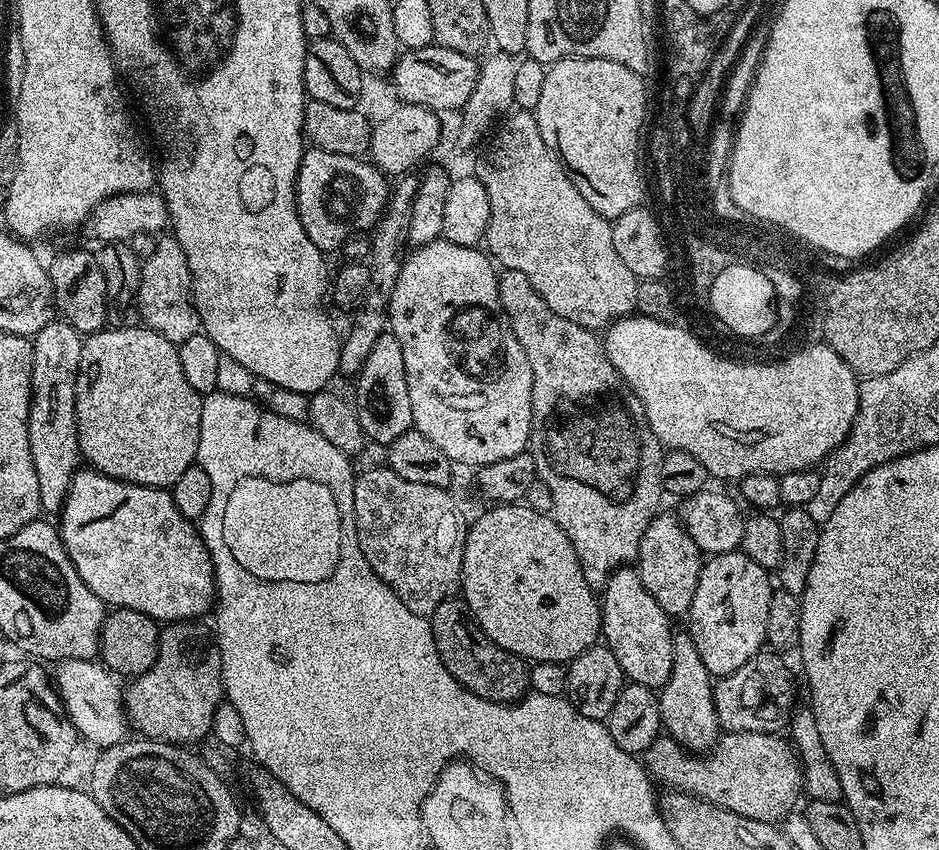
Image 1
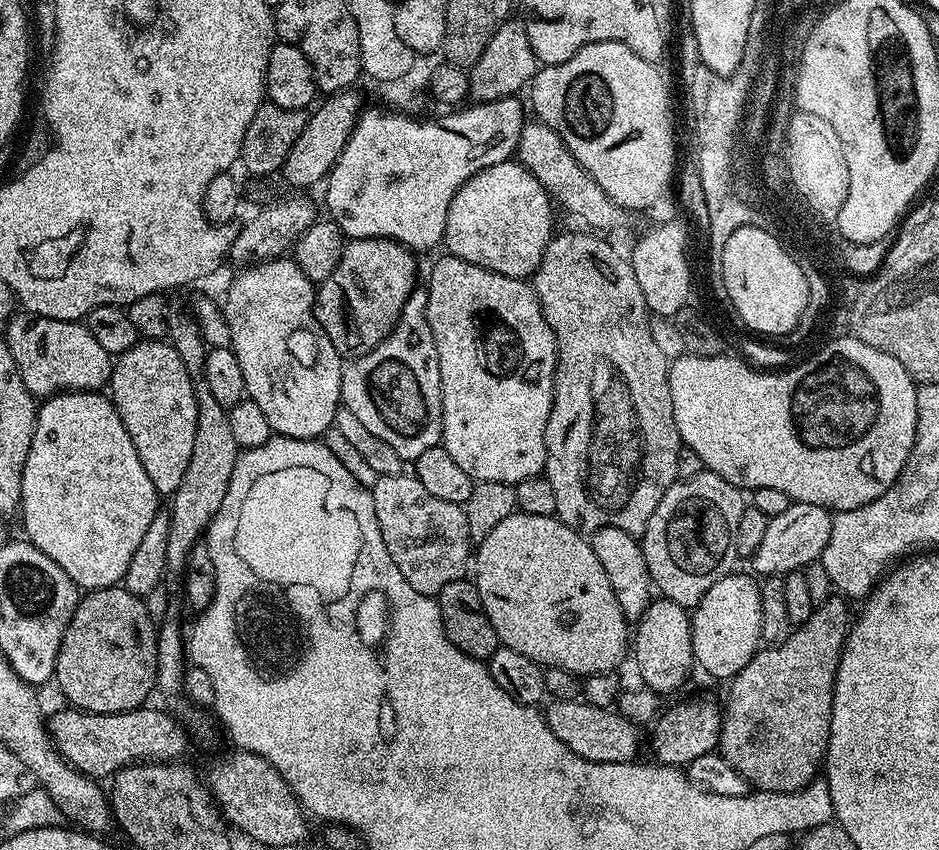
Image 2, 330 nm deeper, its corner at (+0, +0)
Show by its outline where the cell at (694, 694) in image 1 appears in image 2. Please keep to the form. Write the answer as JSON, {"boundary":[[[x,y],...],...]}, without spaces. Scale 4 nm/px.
{"boundary":[[[663,598],[653,599],[652,605],[634,624],[634,639],[631,651],[636,652],[636,668],[644,679],[643,687],[651,692],[676,692],[688,680],[696,659],[692,645],[692,618],[689,609],[678,606],[678,602]]]}

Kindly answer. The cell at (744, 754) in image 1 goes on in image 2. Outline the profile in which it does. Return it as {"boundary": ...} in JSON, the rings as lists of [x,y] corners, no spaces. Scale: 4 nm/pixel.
{"boundary":[[[552,700],[549,708],[543,709],[546,722],[554,736],[562,741],[574,754],[590,762],[631,764],[640,752],[638,724],[616,710],[605,710],[587,702],[576,700]]]}

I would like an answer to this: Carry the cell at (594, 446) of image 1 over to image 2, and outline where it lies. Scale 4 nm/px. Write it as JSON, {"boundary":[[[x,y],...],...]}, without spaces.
{"boundary":[[[580,230],[584,232],[564,232],[553,235],[552,241],[546,246],[544,256],[540,260],[539,266],[530,277],[530,283],[536,296],[540,299],[540,309],[546,318],[546,322],[550,326],[550,330],[554,330],[554,338],[556,339],[556,375],[552,377],[552,409],[550,410],[550,418],[546,422],[546,434],[544,441],[546,442],[546,462],[544,463],[543,475],[547,476],[550,486],[554,490],[554,502],[556,503],[556,519],[560,520],[566,526],[570,526],[574,531],[581,534],[591,534],[605,528],[606,526],[614,526],[618,530],[626,530],[626,534],[640,538],[643,537],[646,530],[646,522],[650,522],[650,514],[654,514],[654,506],[658,506],[658,502],[662,502],[662,494],[666,494],[666,490],[670,490],[670,486],[675,484],[678,479],[678,450],[682,446],[680,443],[680,435],[678,434],[678,426],[674,422],[674,410],[670,402],[670,386],[668,385],[668,366],[670,361],[662,354],[662,350],[658,350],[658,342],[654,342],[654,334],[652,333],[652,325],[650,323],[650,313],[646,302],[642,298],[642,289],[638,286],[638,278],[634,278],[634,270],[627,255],[619,256],[610,245],[604,240],[599,240],[599,235],[593,234],[588,230]]]}

